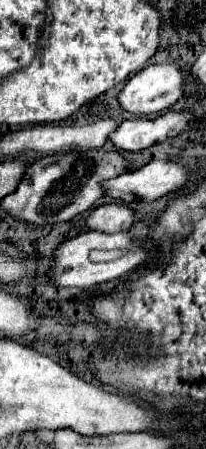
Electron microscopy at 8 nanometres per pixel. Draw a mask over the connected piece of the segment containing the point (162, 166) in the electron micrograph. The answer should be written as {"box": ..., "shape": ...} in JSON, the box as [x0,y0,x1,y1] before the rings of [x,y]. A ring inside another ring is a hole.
{"box":[104,160,188,202],"shape":[[[152,160],[150,164],[120,174],[120,178],[112,178],[112,182],[104,182],[104,192],[114,202],[132,202],[132,196],[144,202],[152,202],[168,192],[182,190],[188,186],[188,174],[176,162]]]}

